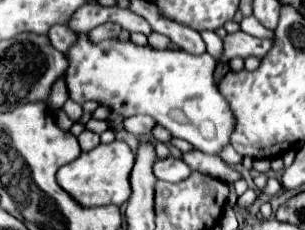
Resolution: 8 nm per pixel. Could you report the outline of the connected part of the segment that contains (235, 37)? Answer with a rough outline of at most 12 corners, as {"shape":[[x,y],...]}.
{"shape":[[243,30],[227,34],[223,54],[227,64],[233,58],[263,58],[271,50],[269,40],[255,38]]}

